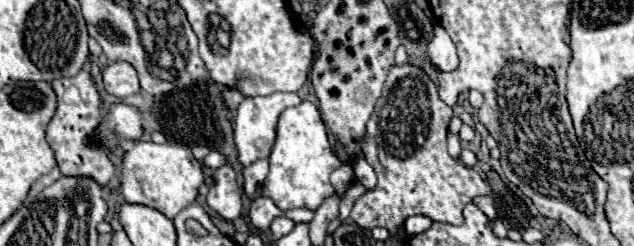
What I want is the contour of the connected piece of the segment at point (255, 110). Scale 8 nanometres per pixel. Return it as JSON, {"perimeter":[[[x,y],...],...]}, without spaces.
{"perimeter":[[[273,93],[269,97],[251,97],[245,99],[235,115],[235,145],[237,145],[237,161],[241,167],[247,167],[259,159],[269,159],[275,137],[277,137],[277,121],[279,115],[293,107],[299,105],[301,99],[297,93]]]}

